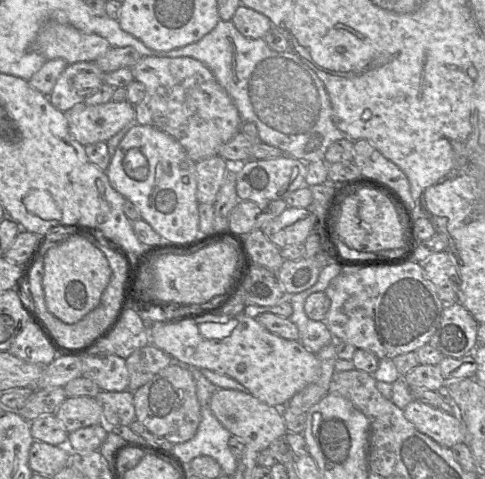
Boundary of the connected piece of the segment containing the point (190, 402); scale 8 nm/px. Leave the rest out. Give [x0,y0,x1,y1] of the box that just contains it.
[133,364,202,444]

